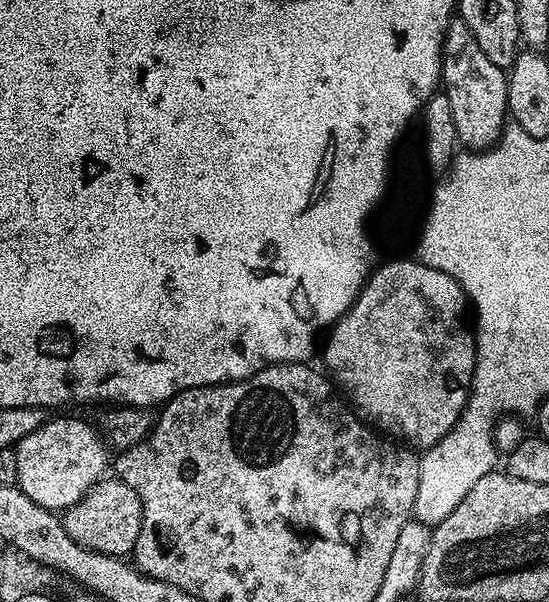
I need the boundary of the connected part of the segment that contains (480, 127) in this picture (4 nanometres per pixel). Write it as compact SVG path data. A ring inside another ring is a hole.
M460 17L454 18L445 31L445 44L441 47L441 83L443 93L451 101L458 144L465 149L492 147L507 126L509 80L506 72L479 49L475 33L467 29Z

